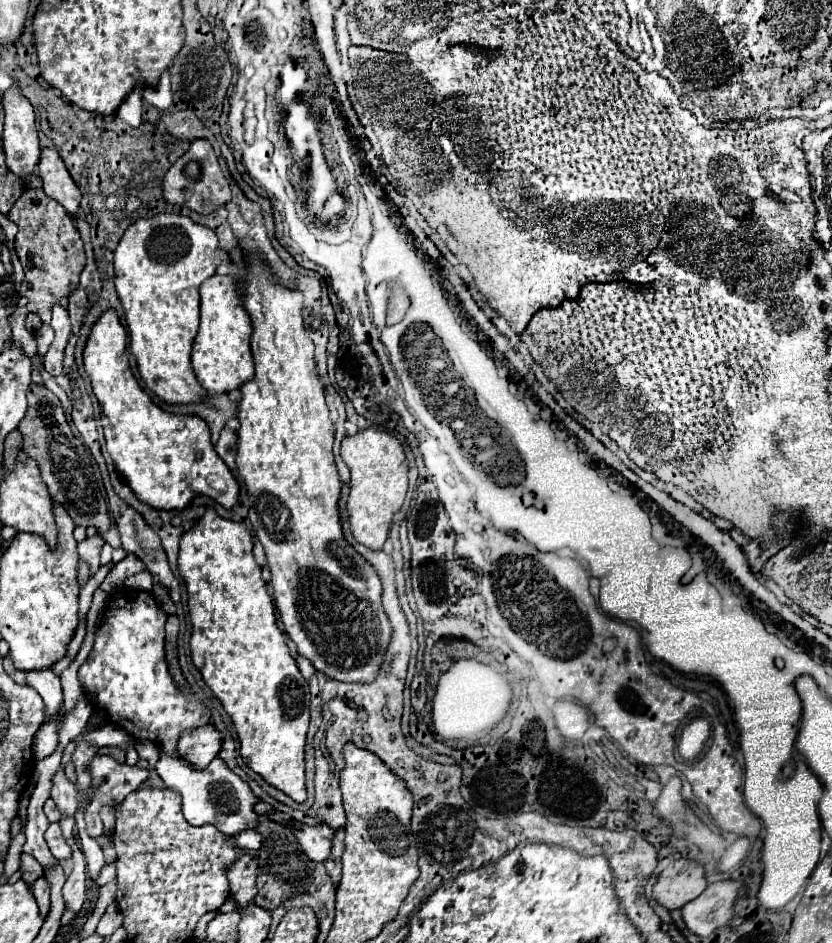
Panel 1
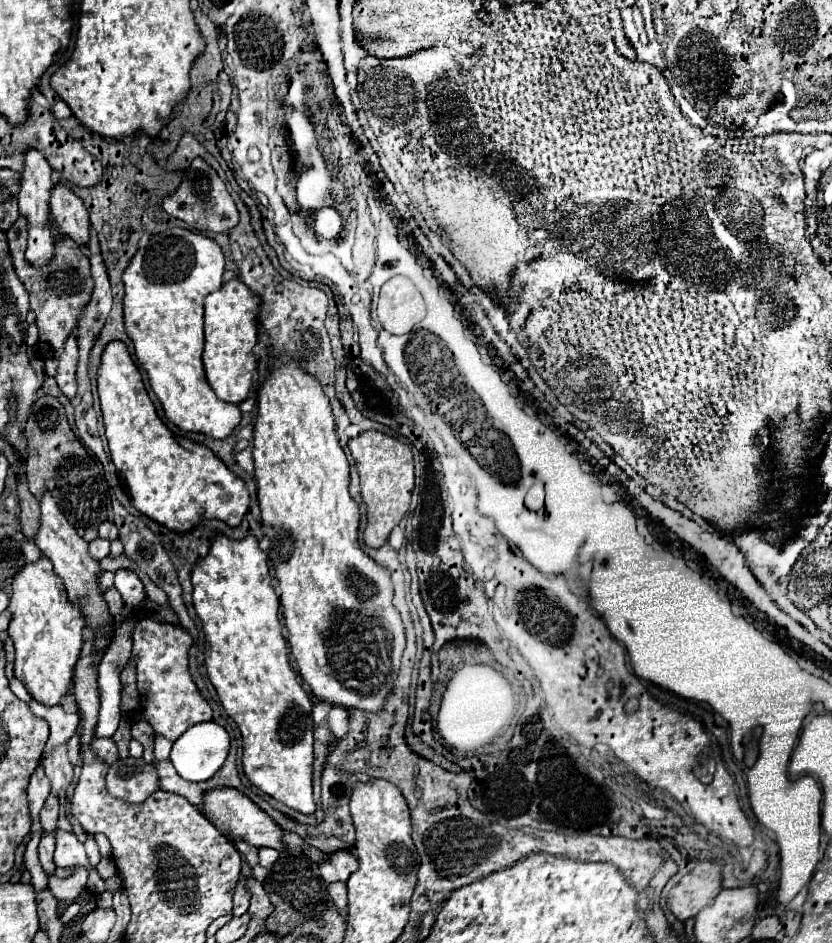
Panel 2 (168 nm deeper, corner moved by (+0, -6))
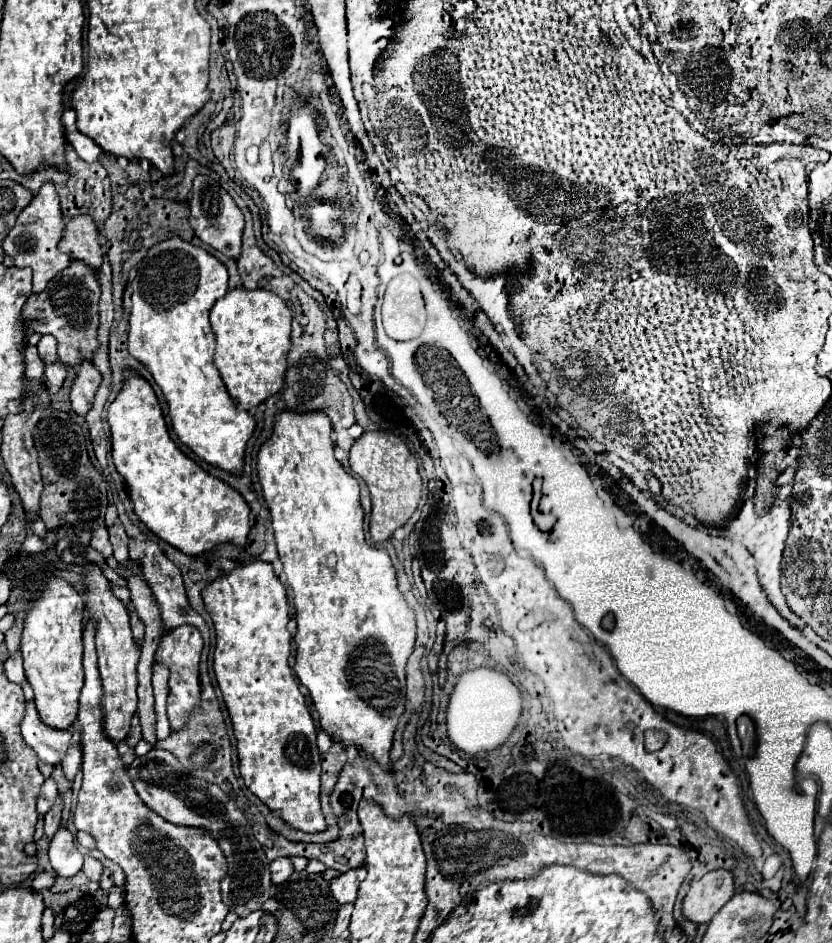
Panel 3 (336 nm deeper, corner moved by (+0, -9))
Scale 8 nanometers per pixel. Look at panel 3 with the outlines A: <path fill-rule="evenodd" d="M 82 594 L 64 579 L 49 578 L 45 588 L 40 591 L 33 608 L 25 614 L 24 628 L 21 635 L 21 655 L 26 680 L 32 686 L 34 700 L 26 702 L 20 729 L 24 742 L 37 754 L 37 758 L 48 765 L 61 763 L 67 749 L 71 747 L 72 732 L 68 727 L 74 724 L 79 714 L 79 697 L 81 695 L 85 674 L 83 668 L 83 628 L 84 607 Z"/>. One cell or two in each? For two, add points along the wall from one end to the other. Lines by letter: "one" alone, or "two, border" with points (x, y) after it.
A: two, border (33, 700), (37, 715), (45, 724), (56, 729), (67, 730)

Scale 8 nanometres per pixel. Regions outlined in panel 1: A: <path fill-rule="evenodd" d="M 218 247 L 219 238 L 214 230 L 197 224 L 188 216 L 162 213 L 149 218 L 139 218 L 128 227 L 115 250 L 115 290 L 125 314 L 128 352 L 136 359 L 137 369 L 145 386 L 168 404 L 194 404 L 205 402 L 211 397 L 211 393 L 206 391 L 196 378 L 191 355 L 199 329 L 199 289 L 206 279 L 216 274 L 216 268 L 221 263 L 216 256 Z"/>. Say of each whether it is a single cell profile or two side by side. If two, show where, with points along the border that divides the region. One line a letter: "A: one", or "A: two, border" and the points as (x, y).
A: one

